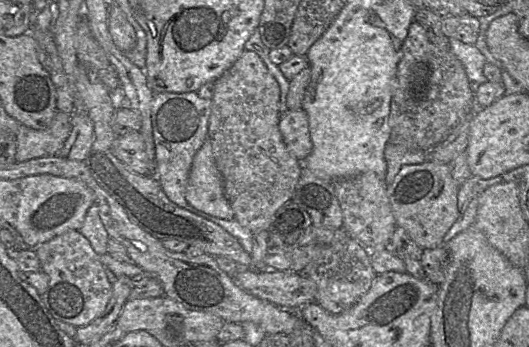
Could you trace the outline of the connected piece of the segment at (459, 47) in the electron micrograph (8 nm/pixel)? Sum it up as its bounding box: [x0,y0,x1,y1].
[449,38,488,92]

